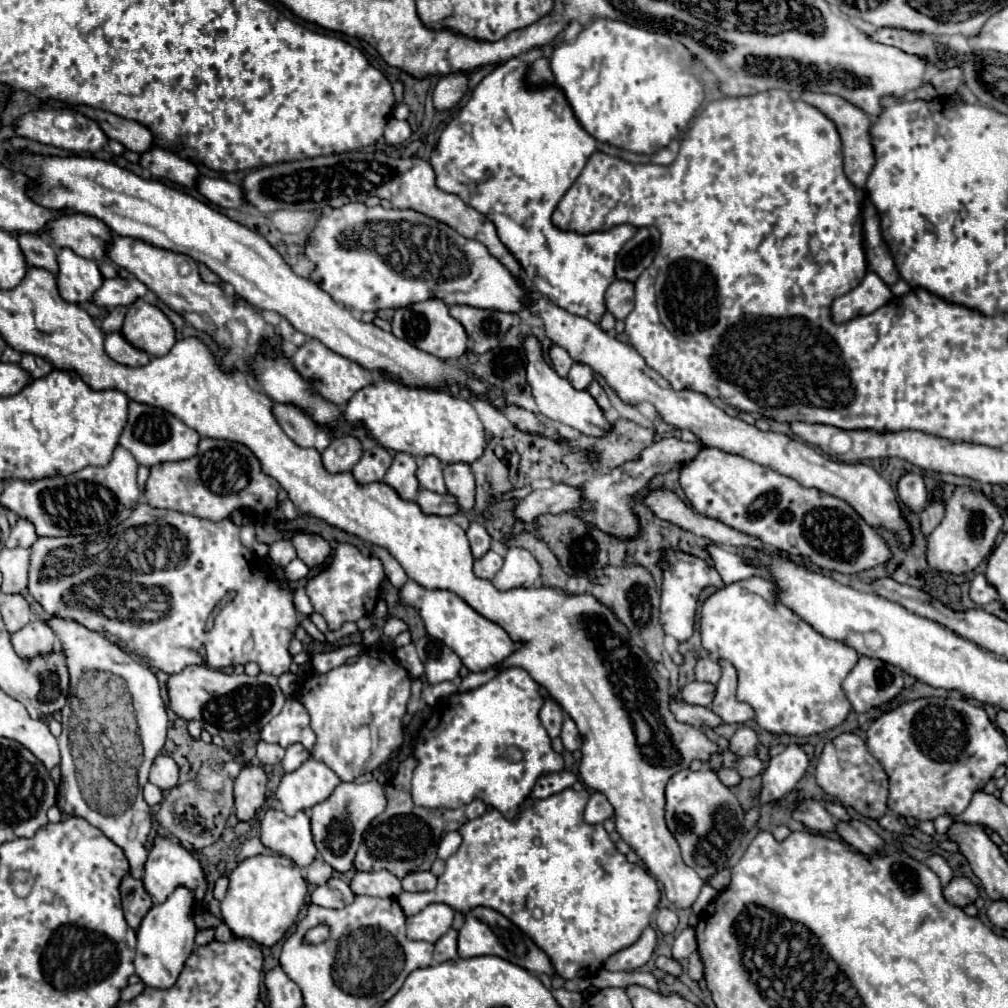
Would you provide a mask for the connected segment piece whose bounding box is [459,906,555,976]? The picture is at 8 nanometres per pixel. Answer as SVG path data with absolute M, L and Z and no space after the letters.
M477 906L477 908L469 910L463 918L463 926L459 930L459 956L473 958L473 956L485 956L485 954L495 954L499 958L505 958L505 960L509 960L509 962L533 972L533 974L547 972L551 976L555 972L547 954L541 952L533 944L533 940L527 934L523 934L513 922L509 922L503 914L495 912L493 908Z

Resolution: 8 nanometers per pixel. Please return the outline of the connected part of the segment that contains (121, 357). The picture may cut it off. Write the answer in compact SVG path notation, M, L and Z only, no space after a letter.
M111 332L105 336L105 352L111 360L125 364L125 366L141 366L149 362L149 356L135 348L121 332Z

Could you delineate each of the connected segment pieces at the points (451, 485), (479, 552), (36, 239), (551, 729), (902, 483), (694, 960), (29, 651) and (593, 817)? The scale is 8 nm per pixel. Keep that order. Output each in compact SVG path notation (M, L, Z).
M453 462L445 466L447 494L453 494L463 510L471 510L475 504L475 474L469 464Z
M471 522L467 528L467 538L471 544L471 552L475 558L481 558L491 548L491 536L487 534L485 526L479 522Z
M15 234L27 266L45 268L57 274L57 250L41 234Z
M545 698L543 706L539 710L539 718L541 718L541 722L543 722L543 726L545 726L545 730L549 732L551 738L559 736L565 714L563 714L563 710L551 698Z
M905 472L899 478L897 494L915 512L921 512L927 506L927 502L929 502L929 494L927 494L927 488L923 484L923 476L913 474L913 472Z
M693 952L693 954L689 956L687 974L689 974L689 978L691 978L691 980L695 980L695 982L699 982L699 980L703 978L703 966L701 966L701 960L699 960L697 952Z
M33 618L25 628L11 634L11 642L21 658L35 658L53 648L55 632L41 618Z
M593 792L585 806L585 820L589 824L601 824L607 818L613 818L613 806L601 792Z

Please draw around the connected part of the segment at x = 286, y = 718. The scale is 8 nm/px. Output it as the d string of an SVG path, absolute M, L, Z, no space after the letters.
M289 698L285 708L261 730L261 740L281 744L283 748L301 742L311 753L316 735L309 726L309 714L305 712L305 706L299 700Z

